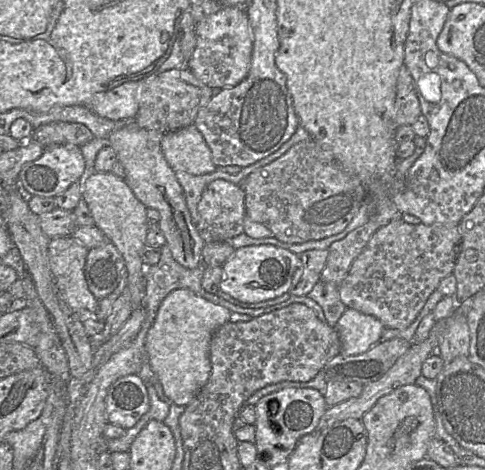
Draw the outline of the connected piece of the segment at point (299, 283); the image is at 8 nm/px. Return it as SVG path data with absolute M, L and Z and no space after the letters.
M328 249L307 250L300 254L300 267L293 276L288 293L294 296L307 295L320 280L328 254Z

